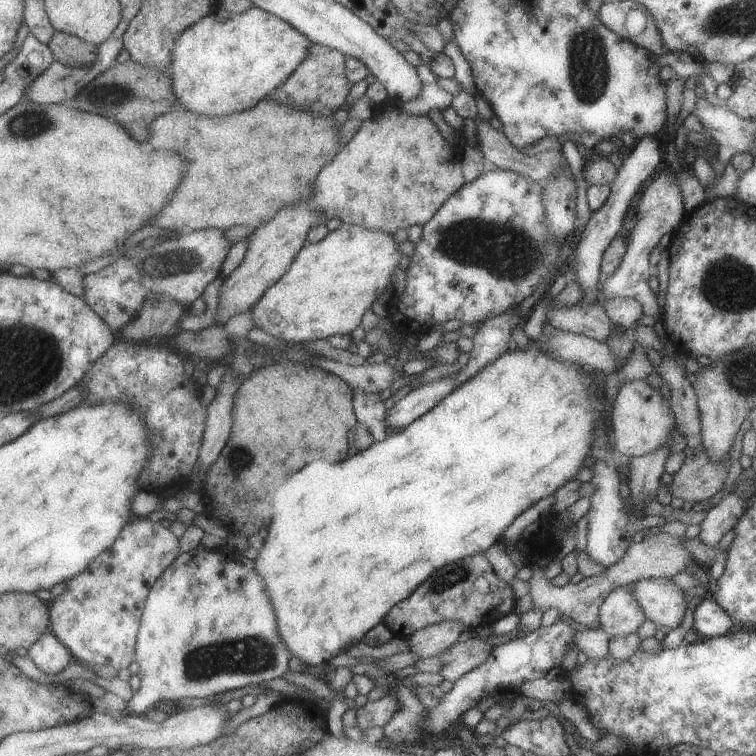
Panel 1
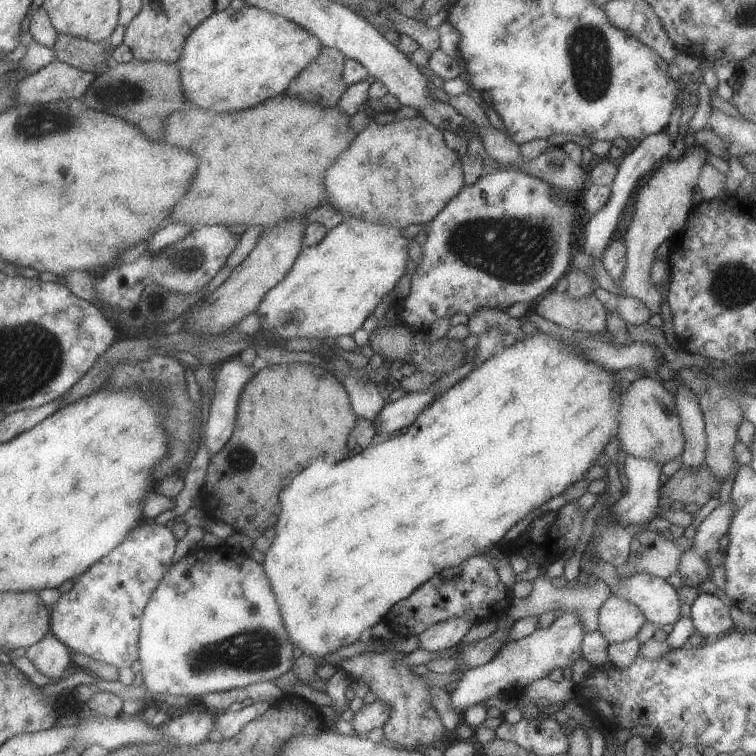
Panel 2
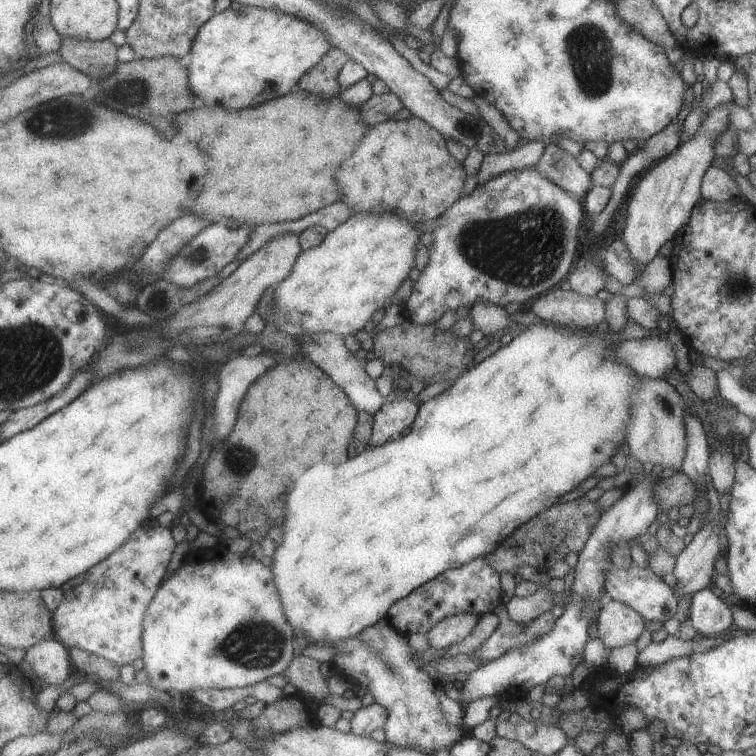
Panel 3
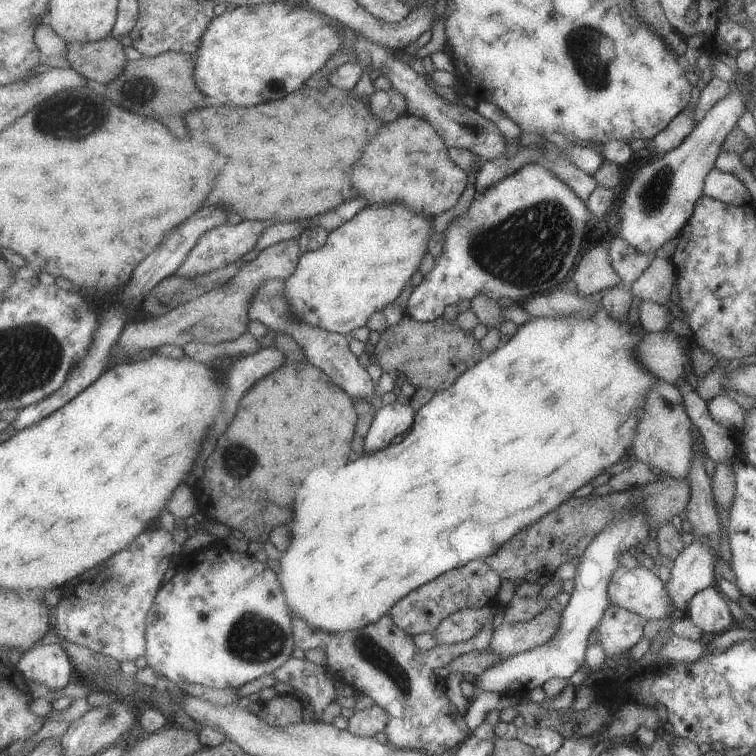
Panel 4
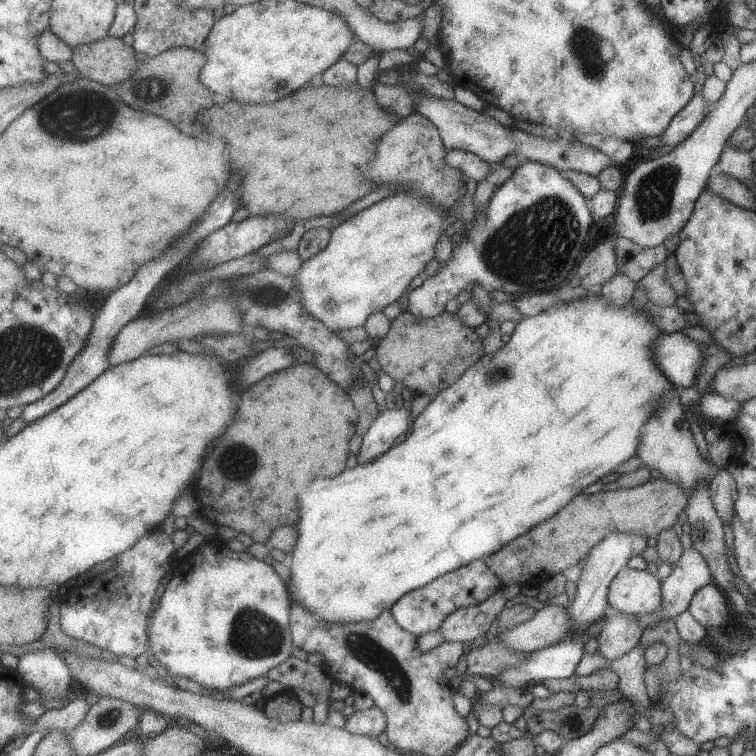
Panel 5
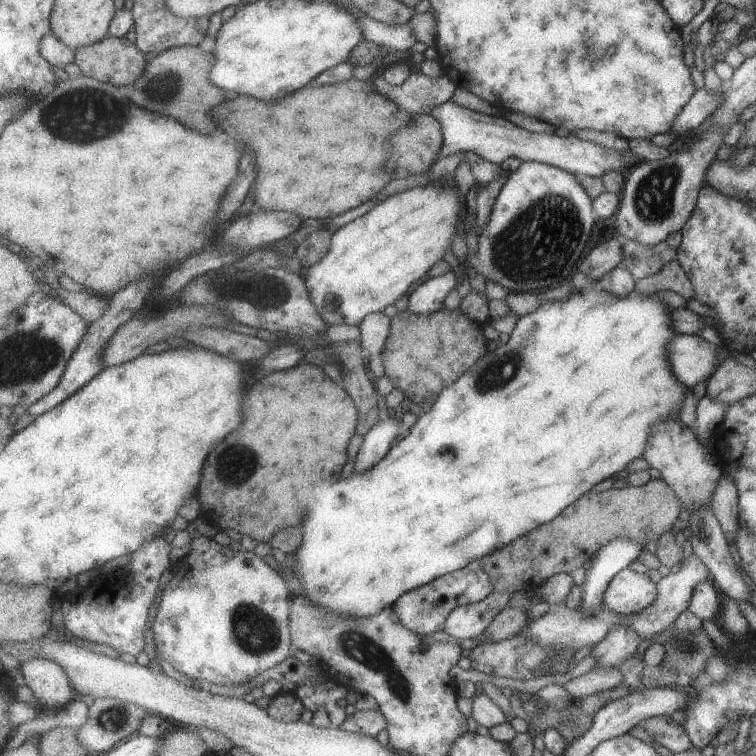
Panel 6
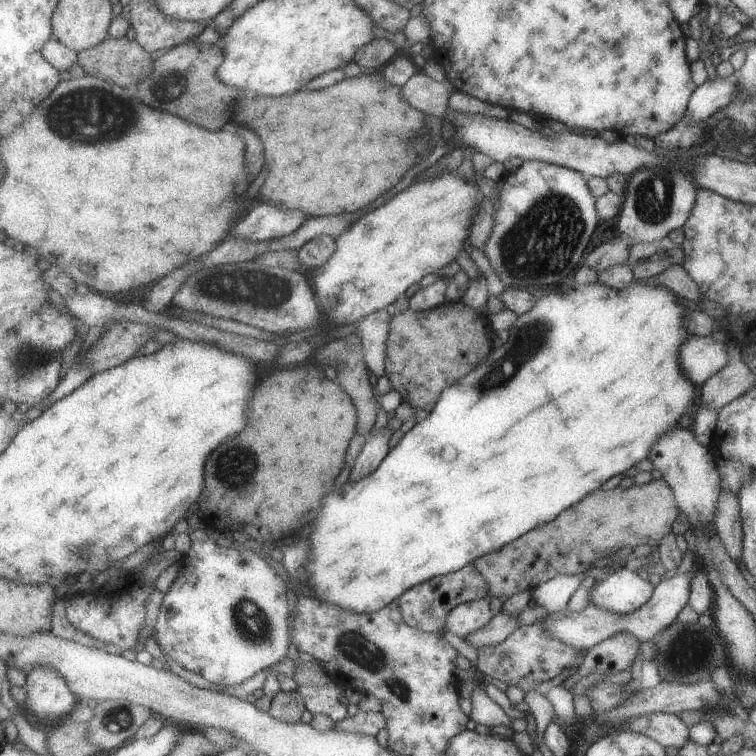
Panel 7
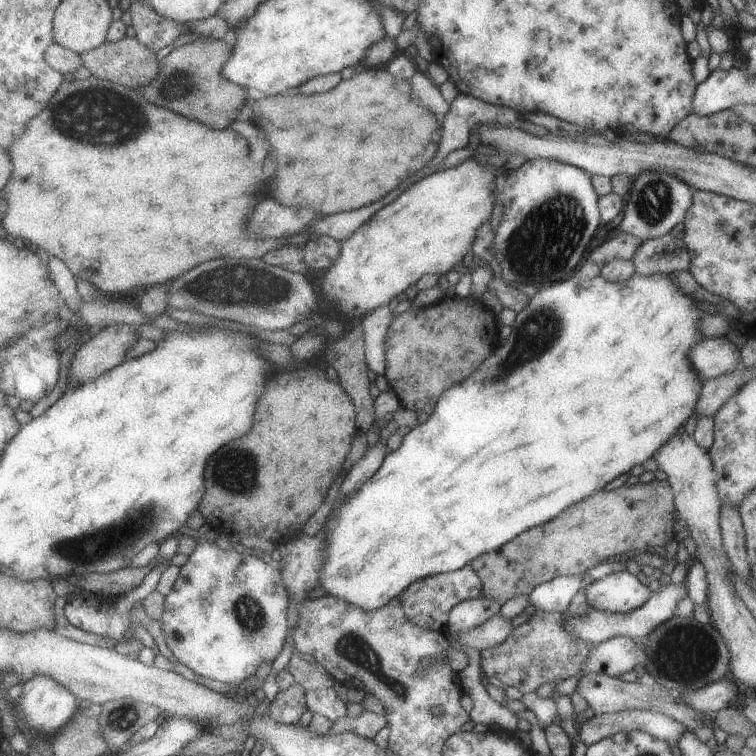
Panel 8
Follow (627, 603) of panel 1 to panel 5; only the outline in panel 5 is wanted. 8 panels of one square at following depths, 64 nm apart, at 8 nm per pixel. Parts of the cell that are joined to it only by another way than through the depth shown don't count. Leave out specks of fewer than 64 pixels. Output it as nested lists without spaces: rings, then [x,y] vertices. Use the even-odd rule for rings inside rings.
[[[609,610],[605,619],[597,651],[604,658],[615,661],[640,643],[643,630],[639,626],[639,618],[632,615]]]

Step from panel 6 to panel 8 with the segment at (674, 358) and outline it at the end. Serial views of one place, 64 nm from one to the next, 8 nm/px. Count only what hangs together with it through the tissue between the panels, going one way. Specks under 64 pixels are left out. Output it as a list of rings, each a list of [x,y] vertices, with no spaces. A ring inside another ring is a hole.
[[[726,335],[703,338],[691,348],[691,363],[702,381],[719,377],[737,369],[742,364],[741,348]]]

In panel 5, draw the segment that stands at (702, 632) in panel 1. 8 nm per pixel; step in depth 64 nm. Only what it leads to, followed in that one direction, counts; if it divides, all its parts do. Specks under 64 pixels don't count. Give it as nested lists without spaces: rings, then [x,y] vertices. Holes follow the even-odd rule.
[[[712,582],[700,587],[693,594],[689,611],[706,630],[720,629],[730,620],[728,602],[728,596]]]

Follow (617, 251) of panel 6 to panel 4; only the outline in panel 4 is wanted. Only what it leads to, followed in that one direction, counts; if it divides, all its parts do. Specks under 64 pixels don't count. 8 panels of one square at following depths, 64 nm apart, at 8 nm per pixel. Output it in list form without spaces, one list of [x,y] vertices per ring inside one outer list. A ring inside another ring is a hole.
[[[600,244],[579,257],[580,262],[575,265],[569,277],[577,284],[578,291],[590,294],[621,284],[620,275],[611,263],[609,246]]]

